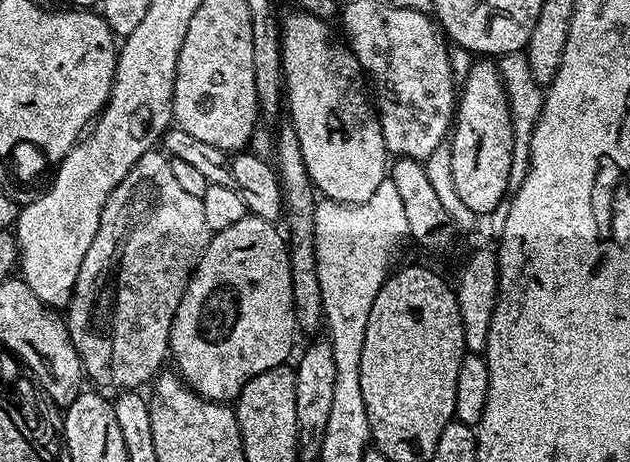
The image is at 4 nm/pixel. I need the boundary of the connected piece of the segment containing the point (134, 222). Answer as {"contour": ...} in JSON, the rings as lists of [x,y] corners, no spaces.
{"contour":[[[159,149],[146,152],[146,156],[142,156],[142,160],[138,160],[138,164],[134,164],[134,168],[130,168],[130,172],[126,172],[122,184],[118,184],[118,188],[114,188],[114,192],[110,192],[110,200],[106,200],[106,208],[102,208],[102,220],[98,224],[98,232],[94,232],[94,240],[91,242],[90,248],[86,251],[86,256],[82,260],[82,268],[78,268],[78,280],[72,289],[72,299],[66,307],[66,325],[70,340],[78,352],[80,361],[84,364],[87,377],[89,379],[93,378],[101,386],[97,386],[101,391],[139,391],[141,388],[144,388],[140,386],[146,385],[147,382],[149,385],[156,375],[161,373],[163,366],[160,365],[163,364],[164,358],[166,362],[170,354],[168,348],[170,328],[172,327],[174,316],[178,312],[178,304],[182,304],[182,296],[186,292],[188,282],[192,278],[193,272],[196,271],[196,265],[202,260],[213,233],[214,231],[210,228],[210,224],[206,224],[202,200],[198,196],[188,195],[178,185],[178,180],[170,169],[168,154],[161,152]]]}

